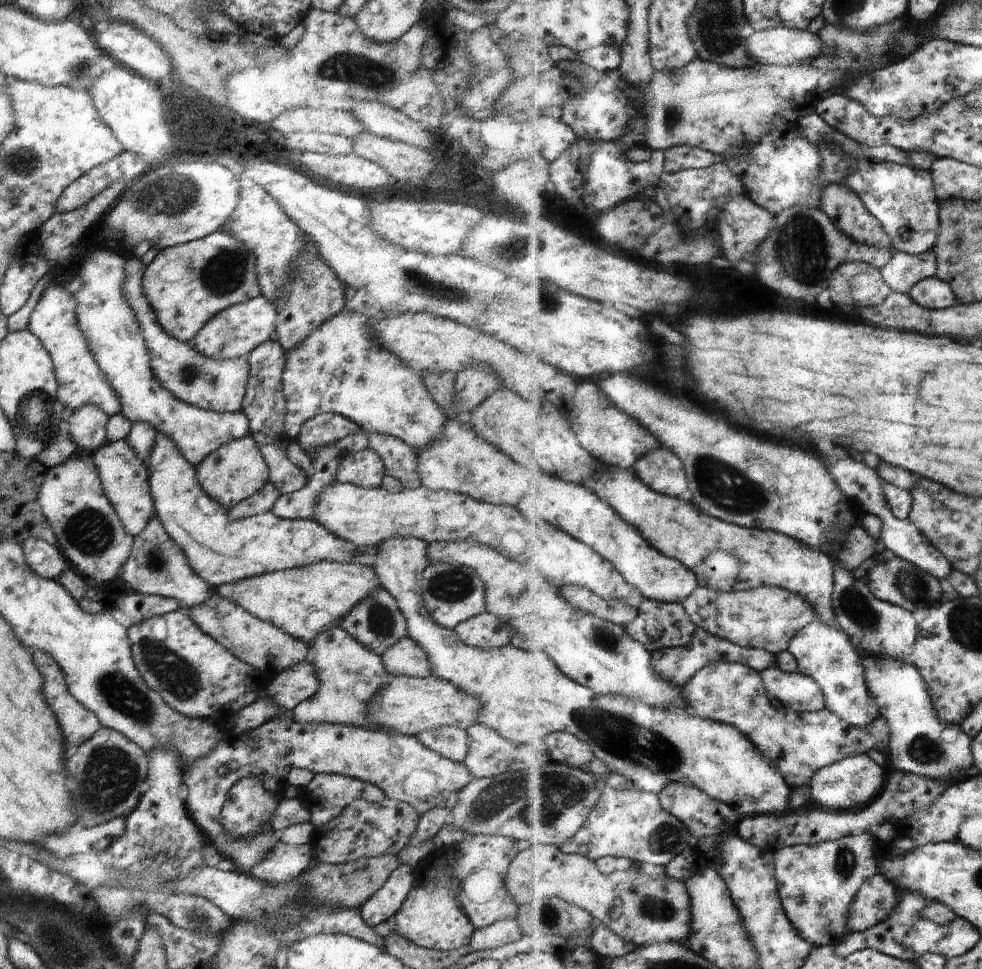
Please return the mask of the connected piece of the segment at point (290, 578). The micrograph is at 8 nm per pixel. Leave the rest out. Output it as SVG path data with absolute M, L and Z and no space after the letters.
M316 562L309 566L250 576L214 587L220 598L238 604L263 622L274 624L289 636L306 644L333 625L340 627L344 616L381 586L372 568L354 563Z

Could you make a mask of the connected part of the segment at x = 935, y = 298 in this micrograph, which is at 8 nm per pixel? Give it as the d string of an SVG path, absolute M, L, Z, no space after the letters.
M939 277L928 278L920 282L912 290L911 296L918 304L930 309L946 309L960 303L954 286Z

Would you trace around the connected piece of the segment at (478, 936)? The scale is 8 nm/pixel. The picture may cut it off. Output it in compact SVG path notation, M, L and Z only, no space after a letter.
M502 918L485 928L475 928L467 946L472 951L496 949L518 941L523 936L516 919Z

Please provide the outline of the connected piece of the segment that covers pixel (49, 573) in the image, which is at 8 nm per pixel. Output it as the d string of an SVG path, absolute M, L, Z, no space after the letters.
M40 538L22 542L22 552L28 567L41 578L55 580L70 567L61 550Z

